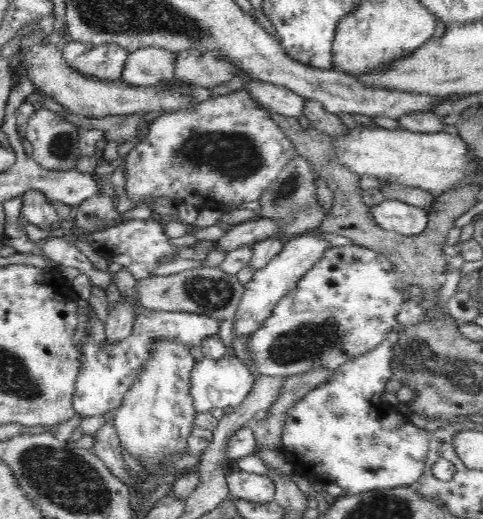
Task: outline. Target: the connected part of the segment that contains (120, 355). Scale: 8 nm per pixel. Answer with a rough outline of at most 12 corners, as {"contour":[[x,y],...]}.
{"contour":[[145,309],[131,336],[96,347],[88,328],[74,396],[87,418],[118,409],[158,338],[191,349],[218,318]]}

